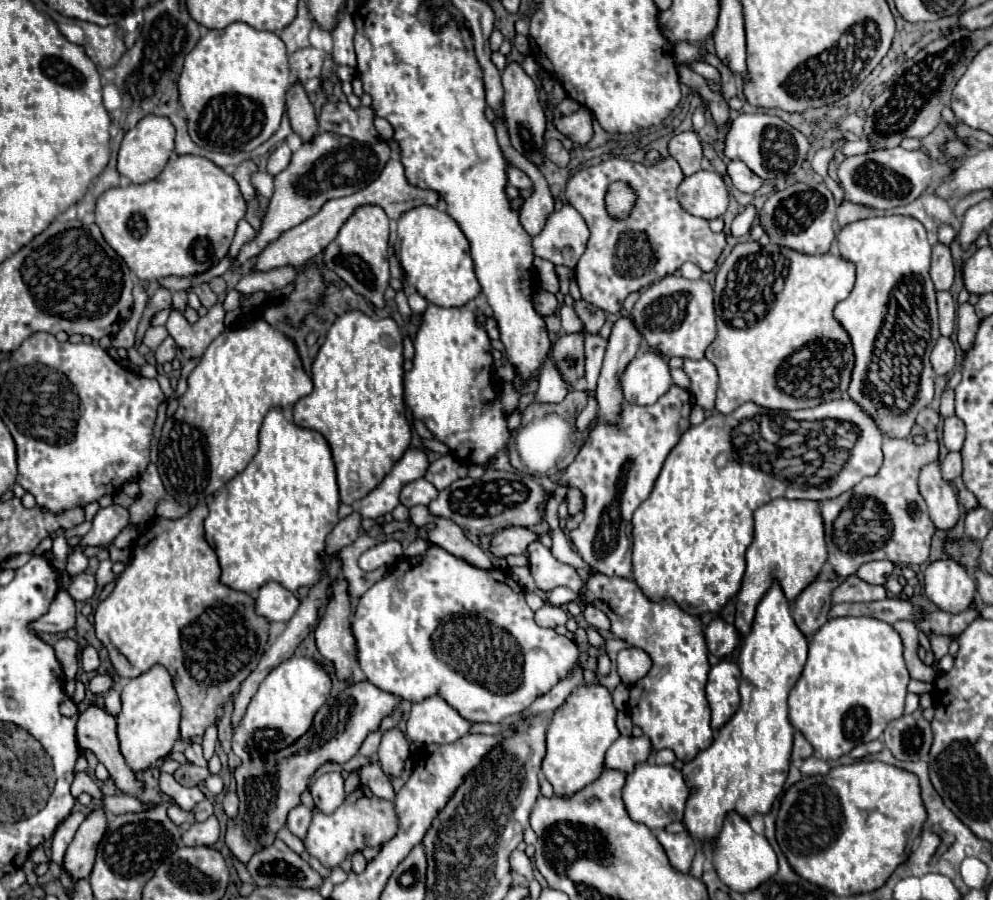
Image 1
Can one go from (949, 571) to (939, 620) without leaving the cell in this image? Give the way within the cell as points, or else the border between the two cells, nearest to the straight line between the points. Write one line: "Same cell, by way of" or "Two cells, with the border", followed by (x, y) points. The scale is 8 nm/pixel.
Two cells, with the border (941, 610), (947, 611), (948, 613), (959, 613), (965, 611), (968, 607), (970, 607), (970, 605), (973, 602), (977, 601)

